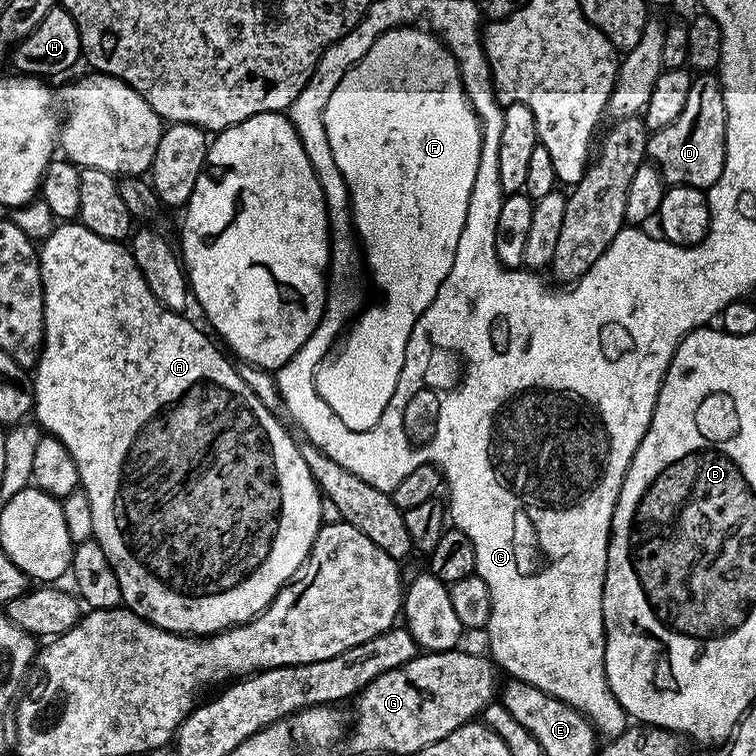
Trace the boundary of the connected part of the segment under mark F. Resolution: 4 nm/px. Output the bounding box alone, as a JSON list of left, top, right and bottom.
[316,26,486,432]

